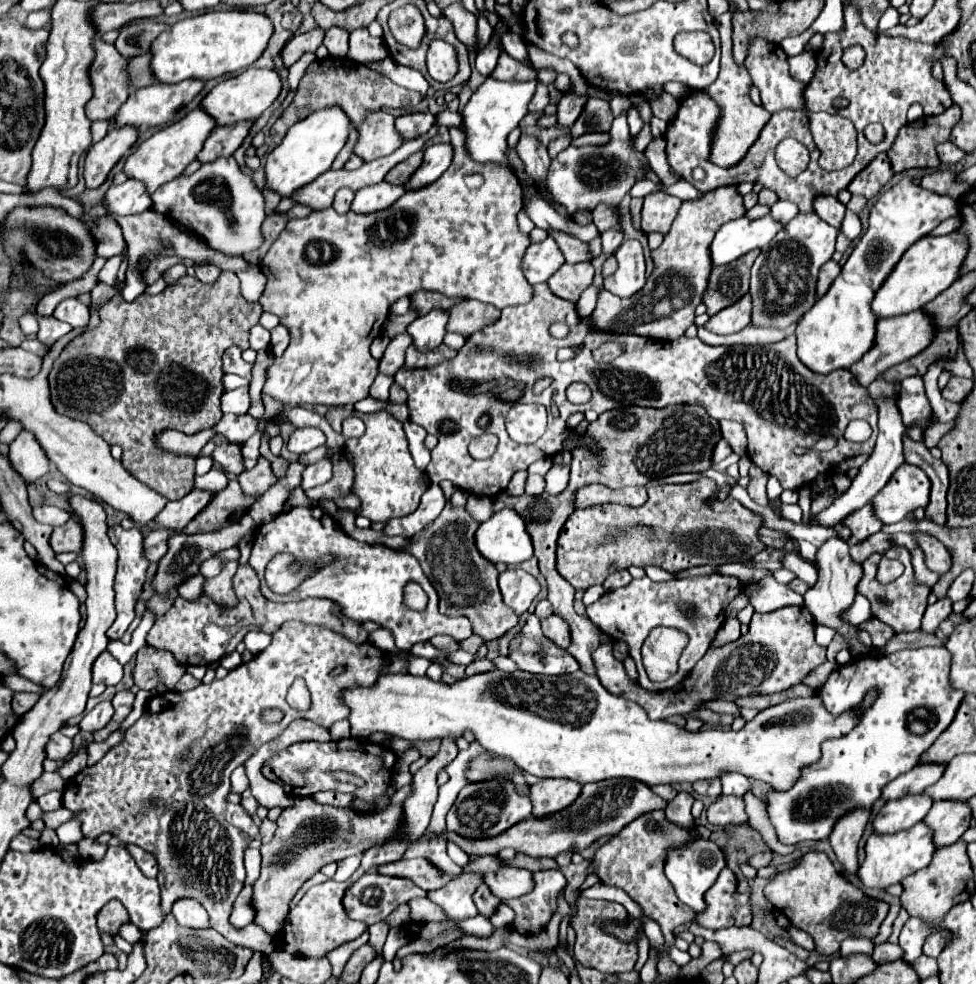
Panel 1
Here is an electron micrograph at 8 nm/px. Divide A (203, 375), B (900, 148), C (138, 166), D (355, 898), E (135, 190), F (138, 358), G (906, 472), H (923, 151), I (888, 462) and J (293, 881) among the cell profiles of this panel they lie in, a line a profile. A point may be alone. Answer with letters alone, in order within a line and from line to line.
A F
B H
C
D
E
G
I
J

